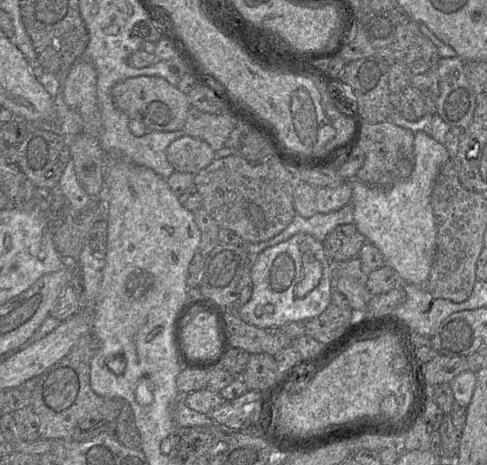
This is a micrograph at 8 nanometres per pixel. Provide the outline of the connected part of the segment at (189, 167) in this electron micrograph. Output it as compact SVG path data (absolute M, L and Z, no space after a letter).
M184 135L169 144L166 157L175 171L197 174L215 159L215 151L205 141Z

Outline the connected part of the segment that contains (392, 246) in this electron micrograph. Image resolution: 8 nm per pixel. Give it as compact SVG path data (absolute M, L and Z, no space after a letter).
M418 131L414 136L414 168L406 180L391 187L374 187L356 178L346 180L352 187L351 203L358 231L381 252L400 281L424 286L428 280L436 251L437 230L431 204L436 177L449 153L429 134Z

